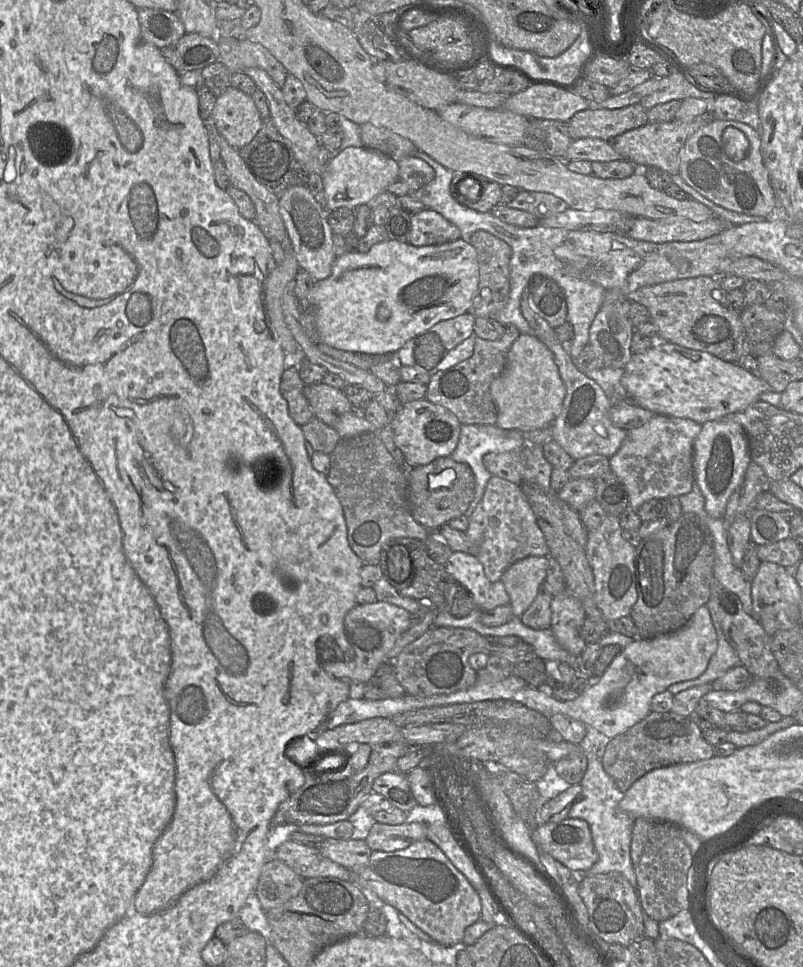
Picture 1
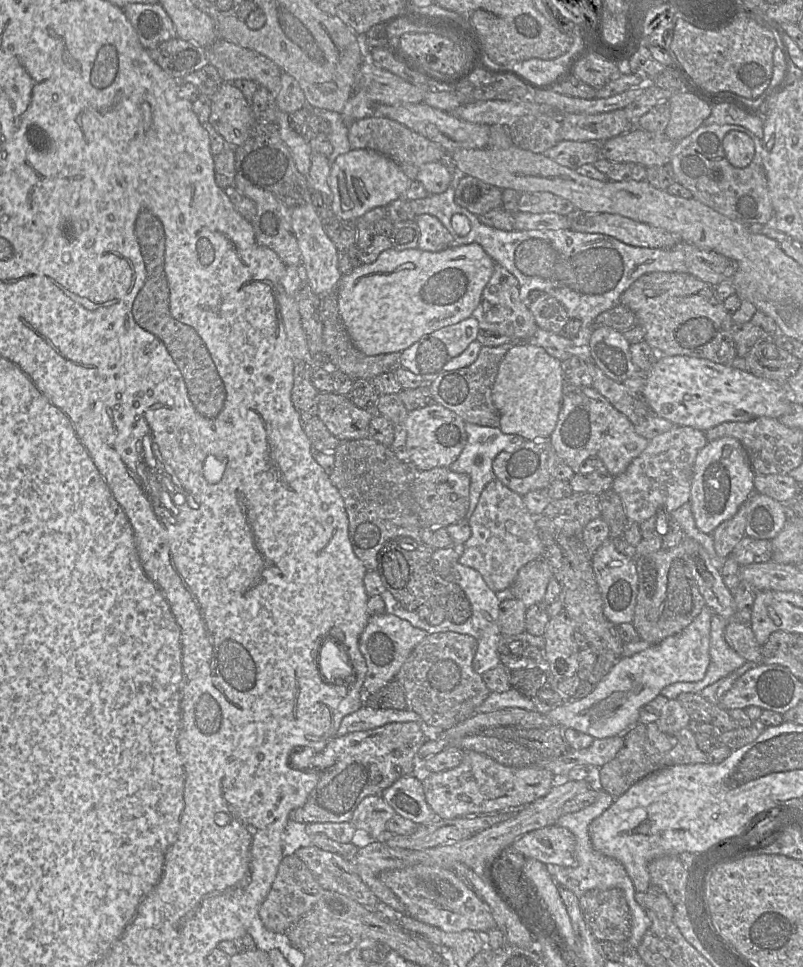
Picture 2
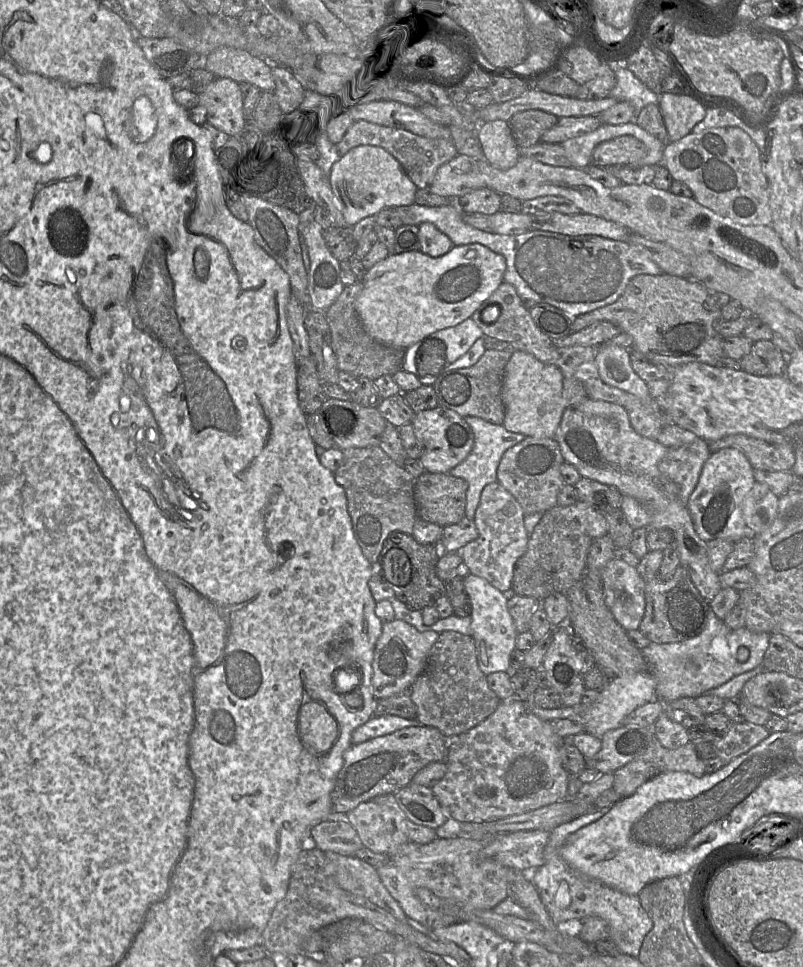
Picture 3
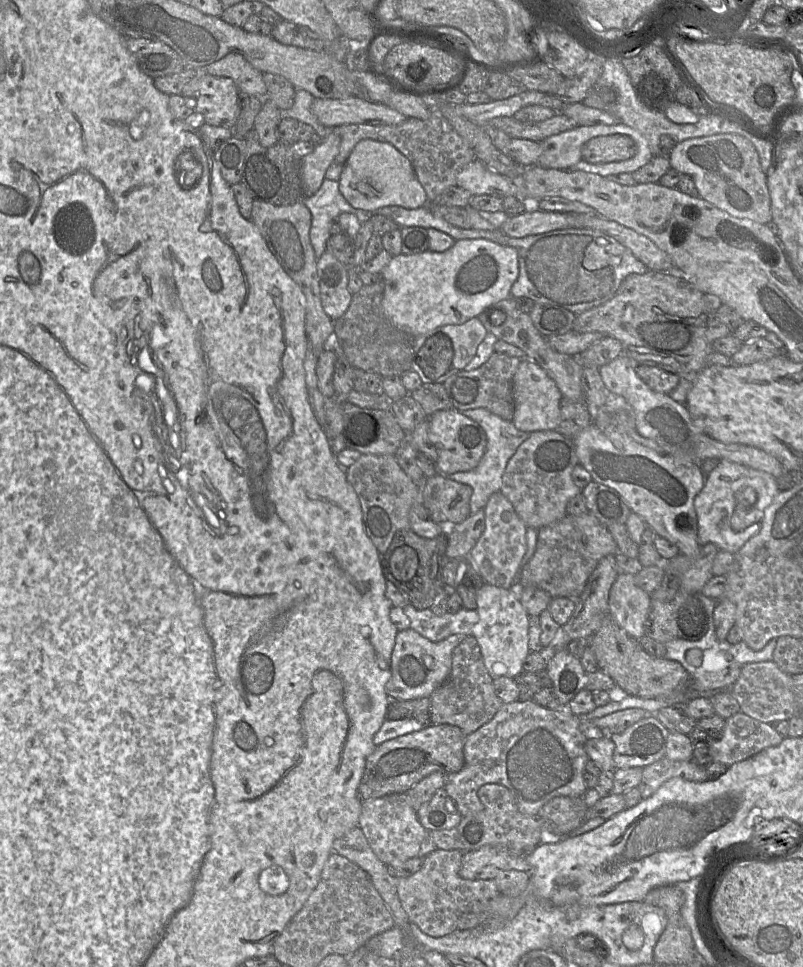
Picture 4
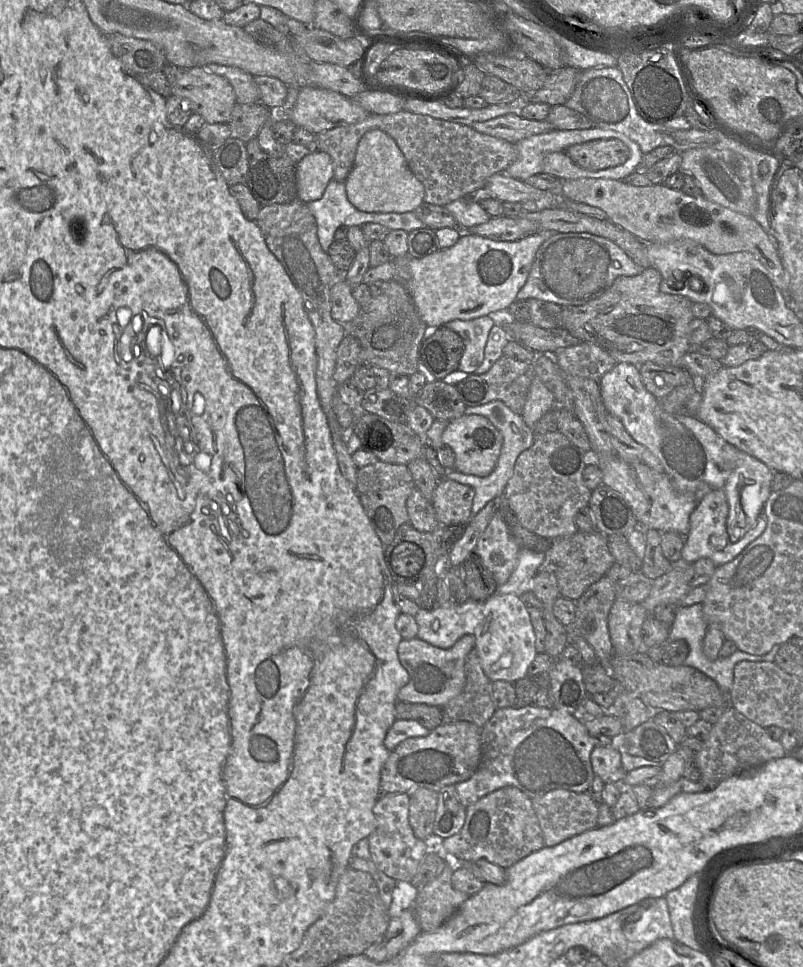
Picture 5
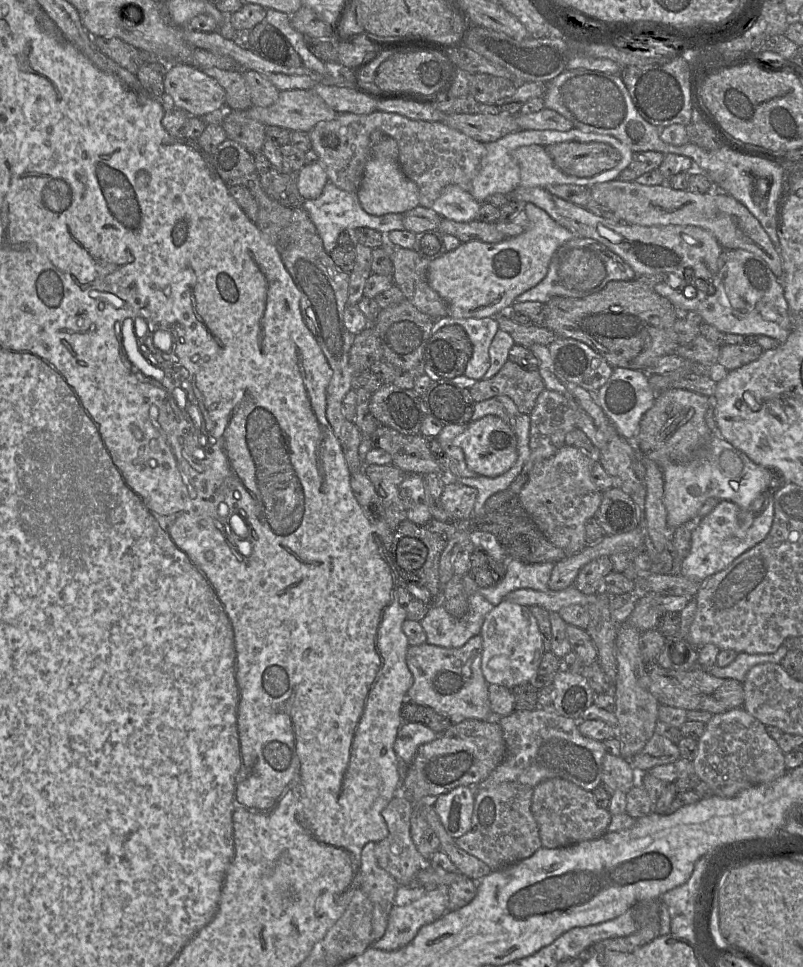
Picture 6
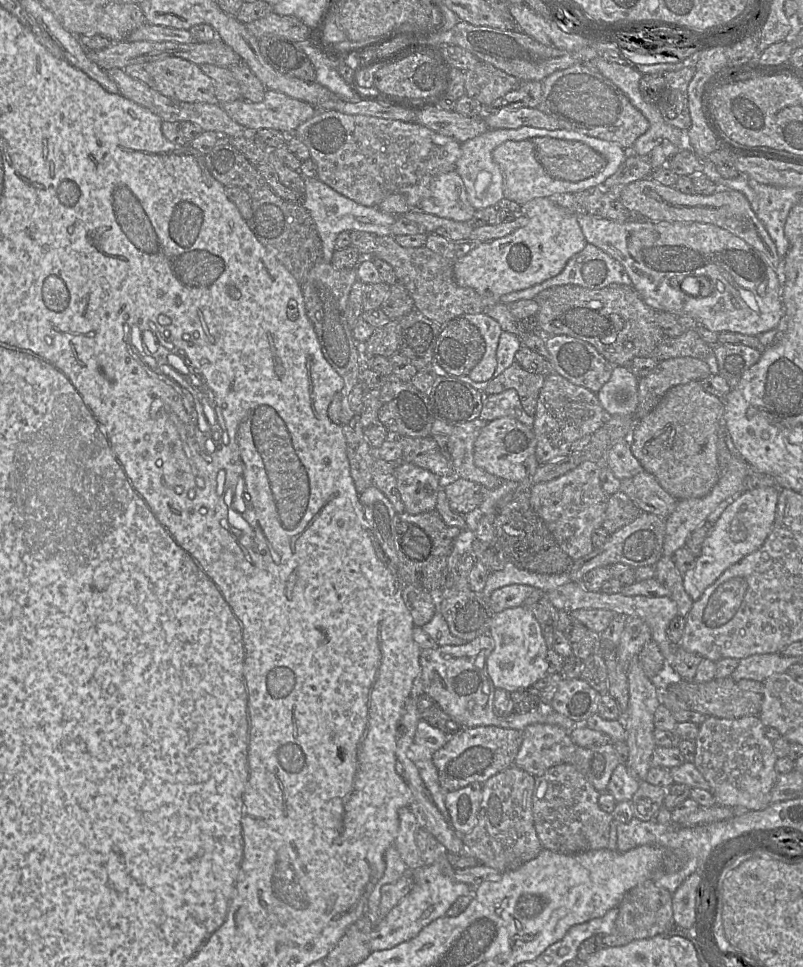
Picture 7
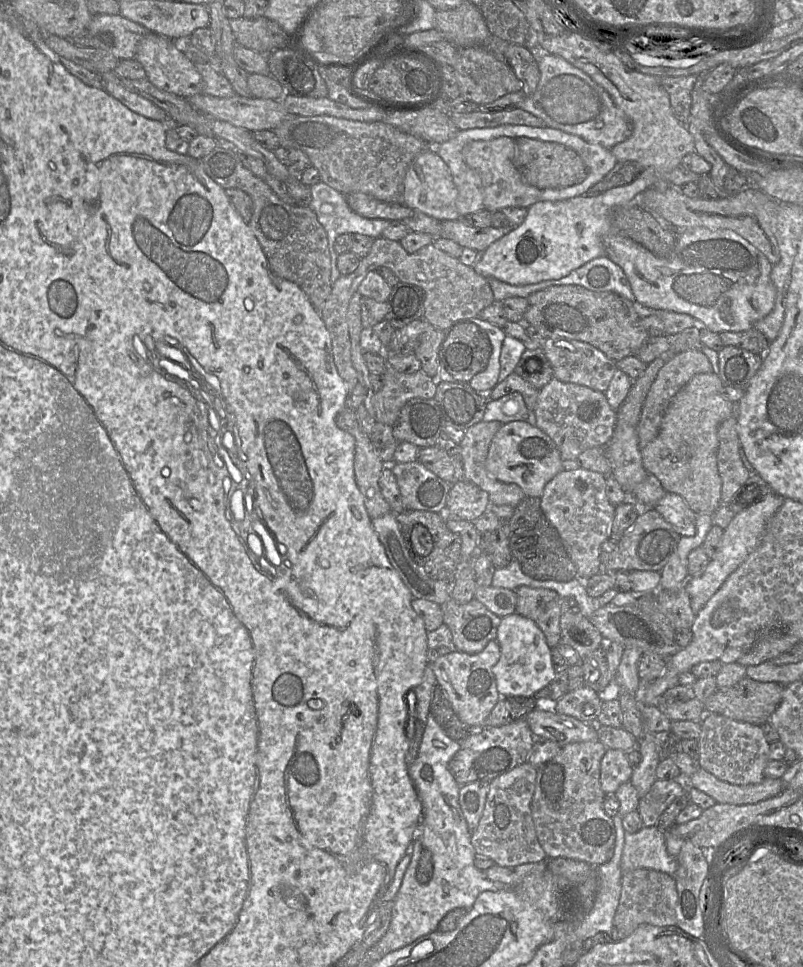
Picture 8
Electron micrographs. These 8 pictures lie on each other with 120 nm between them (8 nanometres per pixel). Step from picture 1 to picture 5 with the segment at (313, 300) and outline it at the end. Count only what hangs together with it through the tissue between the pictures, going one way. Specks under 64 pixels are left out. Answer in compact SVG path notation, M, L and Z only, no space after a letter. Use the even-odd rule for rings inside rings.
M461 229L462 236L452 247L440 249L423 258L412 259L411 279L406 284L406 289L419 316L427 326L440 327L452 320L472 320L498 310L507 310L524 286L537 250L553 233L557 232L540 230L516 241L495 241Z

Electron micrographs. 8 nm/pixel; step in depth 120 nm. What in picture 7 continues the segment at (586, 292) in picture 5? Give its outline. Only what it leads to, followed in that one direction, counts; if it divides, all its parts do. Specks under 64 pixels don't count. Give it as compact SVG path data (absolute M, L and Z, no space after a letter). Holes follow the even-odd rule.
M587 243L580 252L568 260L564 269L558 275L530 288L505 294L500 297L499 302L507 305L519 300L532 300L540 292L555 286L576 285L587 289L601 289L611 284L631 286L632 282L625 268L617 260L593 244Z

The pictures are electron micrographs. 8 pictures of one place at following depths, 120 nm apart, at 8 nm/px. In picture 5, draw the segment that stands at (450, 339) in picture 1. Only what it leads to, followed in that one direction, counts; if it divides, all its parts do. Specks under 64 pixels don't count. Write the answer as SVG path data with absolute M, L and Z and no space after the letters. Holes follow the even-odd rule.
M489 315L472 320L452 320L445 324L464 341L465 350L459 363L459 370L472 374L482 364L489 332L494 325L495 322Z

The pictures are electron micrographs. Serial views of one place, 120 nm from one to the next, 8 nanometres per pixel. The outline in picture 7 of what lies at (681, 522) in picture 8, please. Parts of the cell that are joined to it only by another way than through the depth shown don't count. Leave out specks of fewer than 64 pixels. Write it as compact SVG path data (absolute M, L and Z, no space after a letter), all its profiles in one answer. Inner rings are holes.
M646 470L620 481L620 491L627 494L641 512L665 520L675 510L678 500L664 490L656 477Z

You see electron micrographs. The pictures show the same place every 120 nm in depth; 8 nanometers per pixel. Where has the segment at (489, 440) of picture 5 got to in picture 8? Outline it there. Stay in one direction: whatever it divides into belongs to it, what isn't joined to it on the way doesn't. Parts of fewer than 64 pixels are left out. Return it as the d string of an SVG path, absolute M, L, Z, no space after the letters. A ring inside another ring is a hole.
M513 421L503 424L489 446L485 466L496 480L518 485L526 496L541 498L545 485L565 467L553 440L536 426Z

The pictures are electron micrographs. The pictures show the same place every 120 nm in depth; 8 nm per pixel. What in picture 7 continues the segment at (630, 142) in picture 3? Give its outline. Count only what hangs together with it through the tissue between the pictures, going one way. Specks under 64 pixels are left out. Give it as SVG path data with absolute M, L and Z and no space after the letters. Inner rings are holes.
M550 137L531 140L535 155L545 172L552 178L578 182L597 175L606 166L606 159L588 145Z

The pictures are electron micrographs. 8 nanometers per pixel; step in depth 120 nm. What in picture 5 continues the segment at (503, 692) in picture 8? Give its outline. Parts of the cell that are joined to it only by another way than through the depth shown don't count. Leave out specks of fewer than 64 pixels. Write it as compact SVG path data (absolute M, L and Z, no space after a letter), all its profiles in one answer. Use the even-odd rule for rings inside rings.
M494 593L484 601L484 617L473 634L475 649L486 676L493 682L504 680L511 683L525 677L537 652L535 632L528 607L515 594Z

